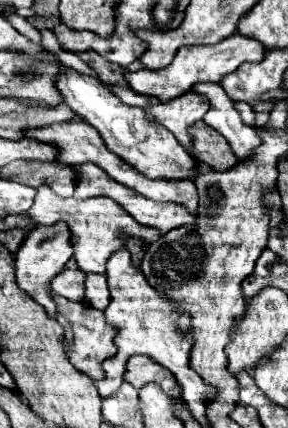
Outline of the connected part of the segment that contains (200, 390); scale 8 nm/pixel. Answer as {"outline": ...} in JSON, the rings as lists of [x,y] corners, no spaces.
{"outline":[[[127,250],[115,252],[109,262],[107,262],[107,282],[109,282],[109,292],[111,292],[111,302],[105,310],[105,320],[109,326],[117,328],[115,334],[115,344],[119,348],[117,356],[103,362],[105,378],[95,382],[97,390],[101,394],[111,394],[117,392],[123,380],[123,370],[125,364],[131,356],[143,354],[159,362],[161,366],[169,368],[177,382],[183,388],[183,400],[187,402],[201,402],[201,412],[207,410],[207,384],[203,384],[203,378],[189,366],[189,354],[191,354],[191,336],[187,336],[187,316],[183,312],[175,312],[179,304],[171,304],[171,300],[163,300],[155,288],[151,288],[141,274],[141,270],[133,268],[131,256]]]}

